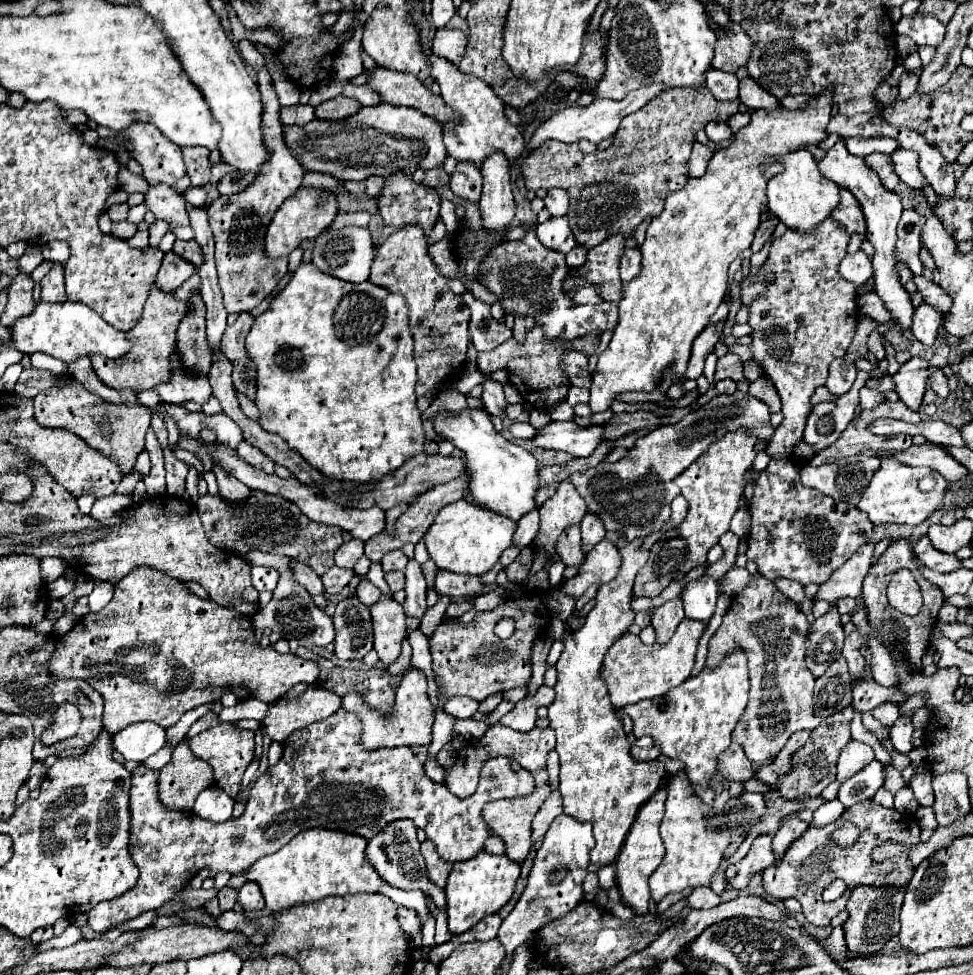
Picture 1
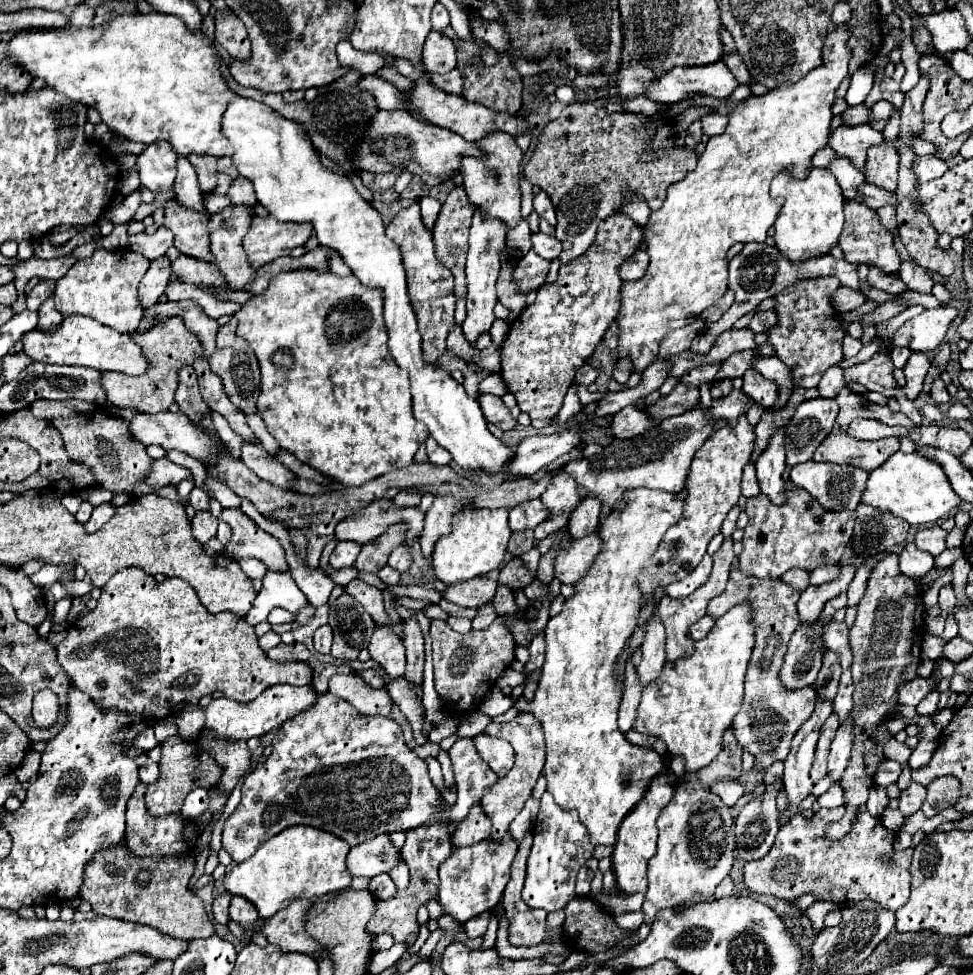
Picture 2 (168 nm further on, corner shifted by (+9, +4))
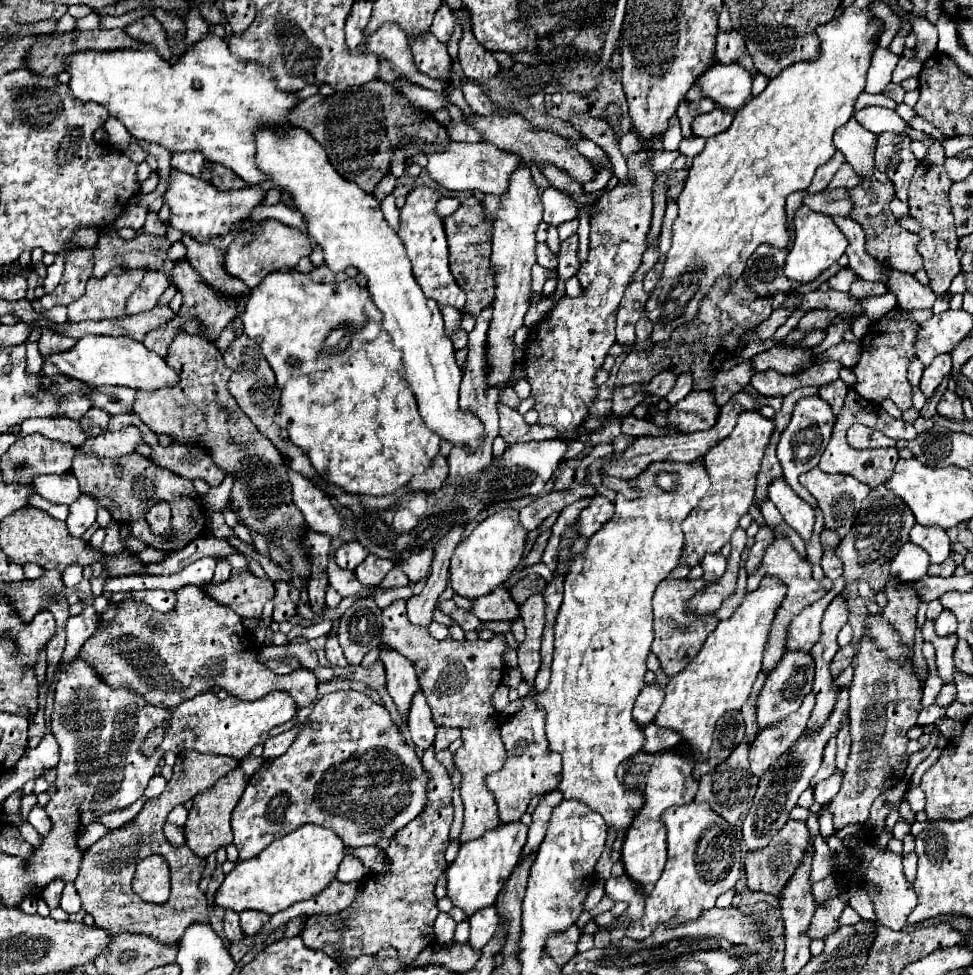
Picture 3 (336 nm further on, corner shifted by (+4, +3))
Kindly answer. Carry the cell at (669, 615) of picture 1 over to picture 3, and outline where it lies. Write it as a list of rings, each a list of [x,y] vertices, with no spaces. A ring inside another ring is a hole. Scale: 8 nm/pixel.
[[[657,682],[643,686],[643,690],[639,692],[635,700],[635,708],[633,708],[633,716],[639,726],[647,726],[649,722],[653,722],[653,716],[661,706],[663,696],[665,696],[665,688],[659,686]]]

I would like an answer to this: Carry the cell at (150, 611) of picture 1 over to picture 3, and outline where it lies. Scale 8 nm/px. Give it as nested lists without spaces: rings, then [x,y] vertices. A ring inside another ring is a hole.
[[[191,584],[175,590],[175,598],[175,608],[165,614],[133,598],[121,600],[115,618],[93,632],[83,644],[79,658],[85,660],[107,686],[127,686],[153,706],[175,706],[211,686],[219,686],[239,700],[259,700],[273,690],[285,690],[293,696],[297,708],[313,704],[317,696],[315,674],[303,668],[277,676],[263,666],[249,630],[241,624],[241,616],[223,608]]]

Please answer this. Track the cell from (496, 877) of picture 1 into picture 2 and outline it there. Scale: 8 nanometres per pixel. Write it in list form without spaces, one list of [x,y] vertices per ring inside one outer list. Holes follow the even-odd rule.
[[[510,833],[504,835],[504,839],[484,839],[482,843],[454,849],[452,855],[442,863],[440,867],[440,887],[438,887],[438,901],[446,915],[454,917],[460,923],[466,923],[468,919],[492,911],[504,893],[504,887],[510,877],[510,865],[516,855],[516,841]]]

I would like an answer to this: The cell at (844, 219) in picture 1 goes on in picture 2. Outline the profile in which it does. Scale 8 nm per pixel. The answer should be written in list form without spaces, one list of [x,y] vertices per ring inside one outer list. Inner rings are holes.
[[[846,201],[844,215],[846,215],[846,223],[844,223],[844,231],[842,231],[838,245],[842,247],[846,261],[856,263],[856,265],[874,265],[874,267],[880,267],[886,275],[898,275],[900,263],[902,263],[900,255],[892,243],[892,235],[880,223],[876,211],[868,209],[866,205],[862,205],[858,201]]]

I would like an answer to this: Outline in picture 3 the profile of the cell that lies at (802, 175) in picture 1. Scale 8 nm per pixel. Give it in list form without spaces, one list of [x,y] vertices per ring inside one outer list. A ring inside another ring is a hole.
[[[799,206],[793,218],[795,224],[795,242],[789,250],[787,262],[785,262],[785,276],[789,280],[797,280],[797,282],[813,282],[823,270],[827,270],[831,264],[835,264],[839,260],[839,256],[845,252],[847,248],[847,238],[845,234],[837,228],[837,224],[833,222],[831,216],[825,216],[821,212],[815,212],[807,206]]]

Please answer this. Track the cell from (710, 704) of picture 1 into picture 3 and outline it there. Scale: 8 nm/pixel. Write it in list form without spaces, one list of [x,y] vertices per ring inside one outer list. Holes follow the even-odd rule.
[[[763,578],[759,588],[751,592],[731,618],[721,620],[703,642],[699,654],[685,666],[683,672],[669,678],[665,688],[665,700],[655,714],[655,724],[681,734],[681,738],[699,752],[699,760],[709,758],[709,748],[713,742],[715,722],[727,710],[741,710],[751,694],[751,688],[761,672],[763,648],[767,642],[767,632],[779,602],[783,602],[785,588],[781,580]]]

